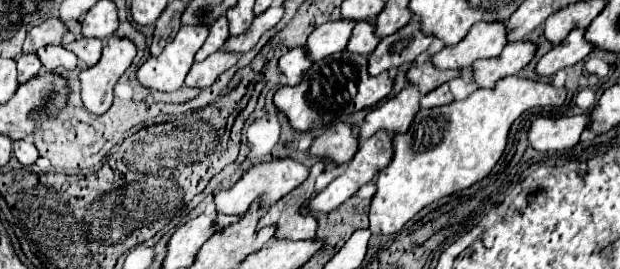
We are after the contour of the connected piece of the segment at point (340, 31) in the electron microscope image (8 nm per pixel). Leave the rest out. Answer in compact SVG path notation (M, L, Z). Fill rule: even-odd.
M338 19L316 27L308 37L308 45L306 45L310 59L320 61L322 57L328 57L336 51L344 51L346 41L350 41L350 33L354 25L356 21L352 19Z

